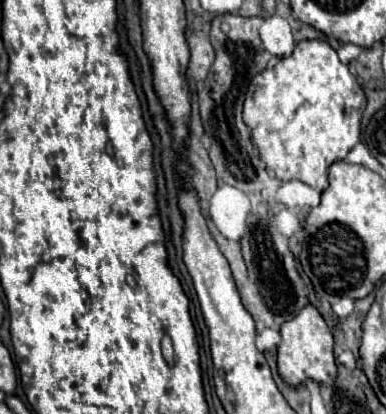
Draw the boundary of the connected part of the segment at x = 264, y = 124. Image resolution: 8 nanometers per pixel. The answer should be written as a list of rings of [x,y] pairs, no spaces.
[[[301,40],[293,54],[281,58],[273,68],[259,72],[247,88],[243,102],[243,122],[247,124],[253,144],[261,152],[261,160],[281,181],[301,180],[323,192],[327,188],[327,170],[333,162],[345,160],[349,150],[359,142],[361,116],[367,98],[363,86],[349,72],[347,64],[337,58],[337,52],[323,40]]]

